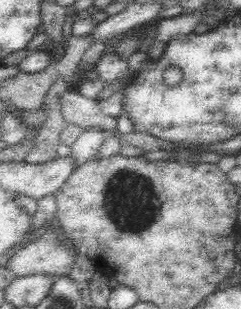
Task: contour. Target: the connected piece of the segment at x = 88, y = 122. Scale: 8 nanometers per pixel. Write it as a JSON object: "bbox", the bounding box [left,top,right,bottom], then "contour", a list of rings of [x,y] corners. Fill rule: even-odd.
{"bbox":[60,88,116,131],"contour":[[[74,88],[60,96],[60,105],[67,123],[80,126],[82,131],[112,131],[116,127],[115,117],[106,115],[96,100],[82,97]]]}

